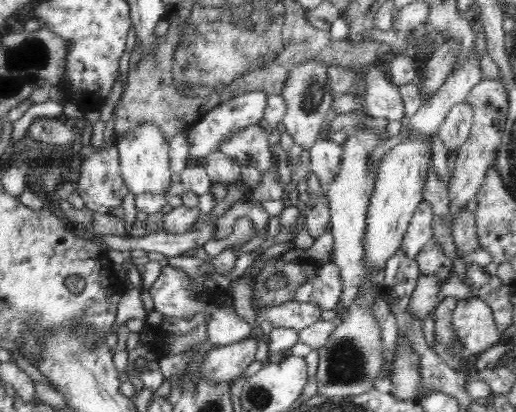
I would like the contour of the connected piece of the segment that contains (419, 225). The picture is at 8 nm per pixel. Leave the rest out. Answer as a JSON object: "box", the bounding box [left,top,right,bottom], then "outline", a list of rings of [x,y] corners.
{"box":[400,200,433,258],"outline":[[[427,200],[419,203],[400,246],[405,256],[415,258],[425,245],[433,241],[433,215],[431,204]]]}

